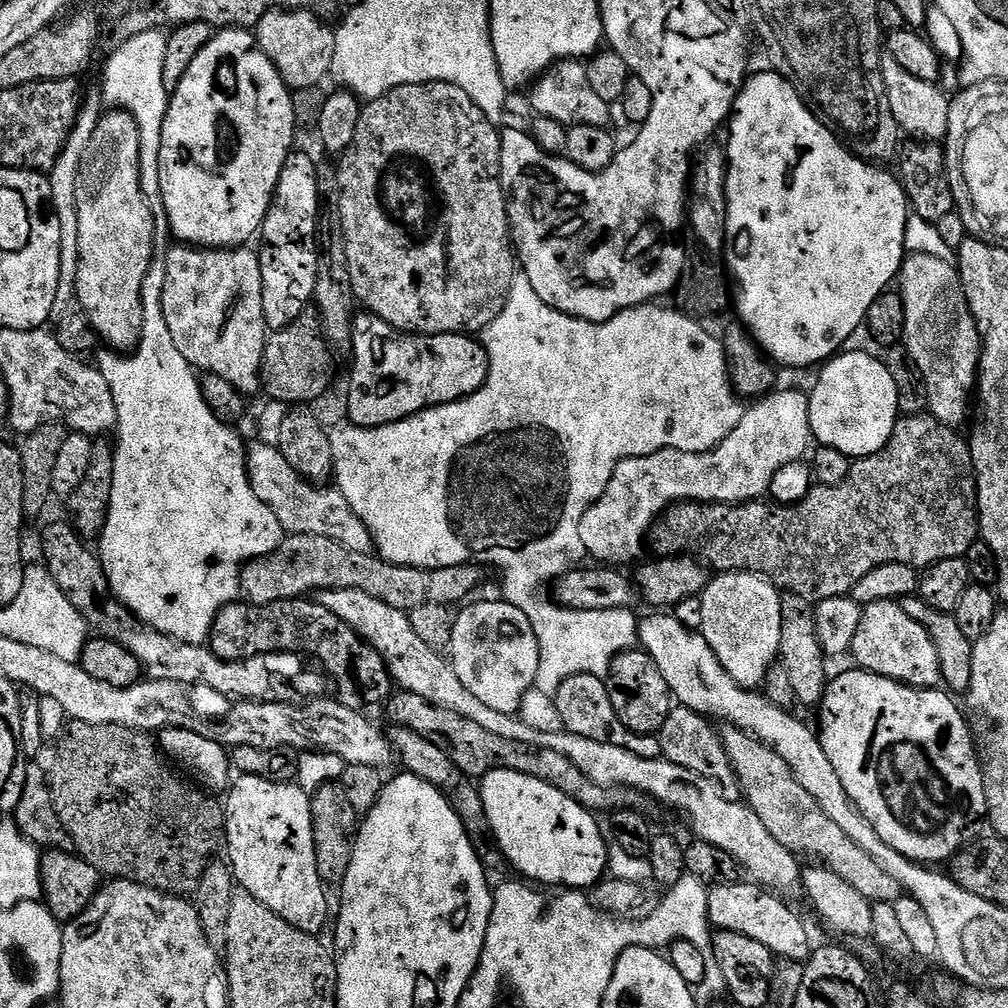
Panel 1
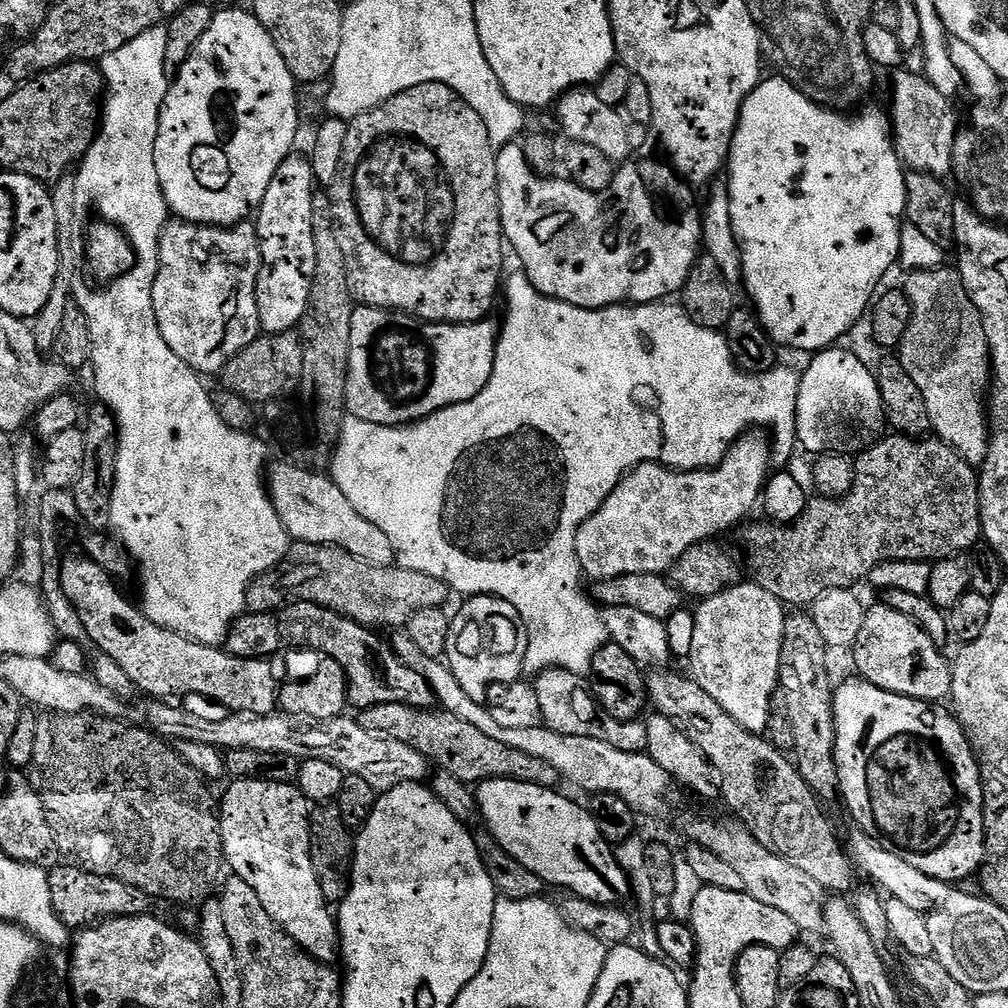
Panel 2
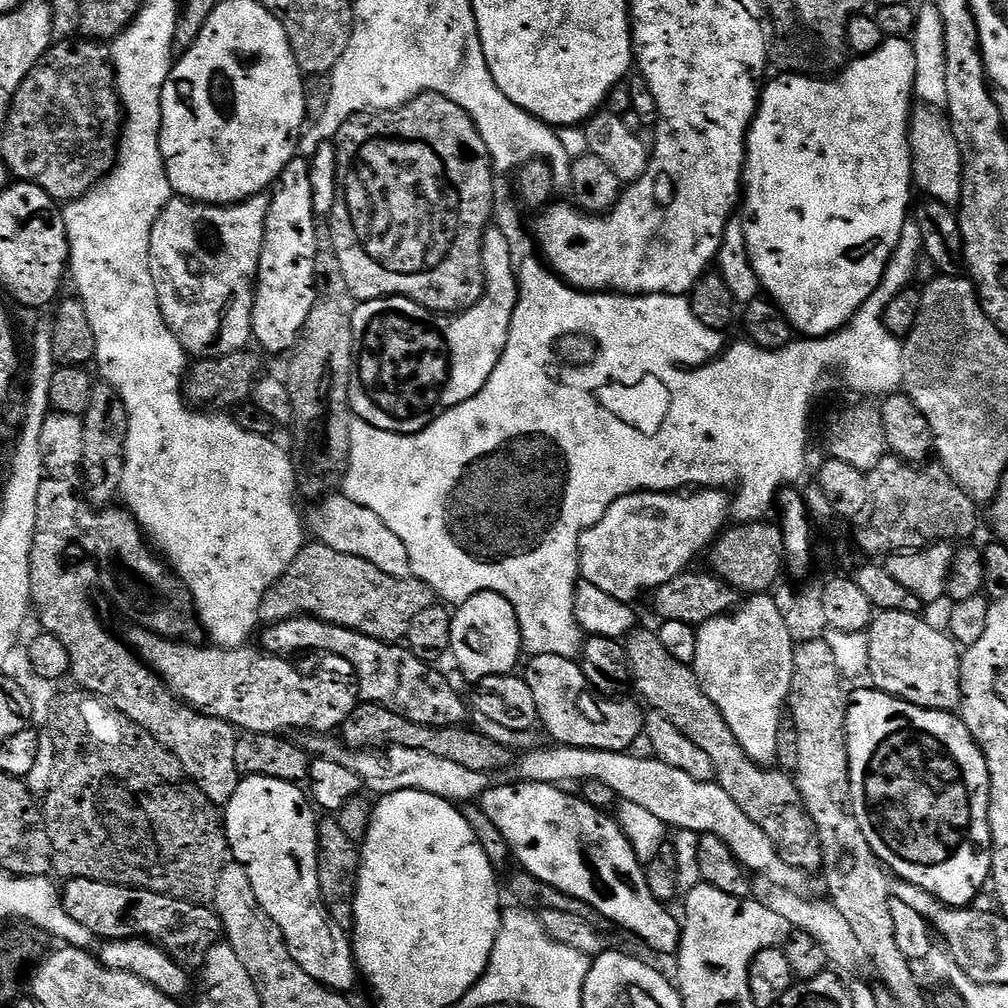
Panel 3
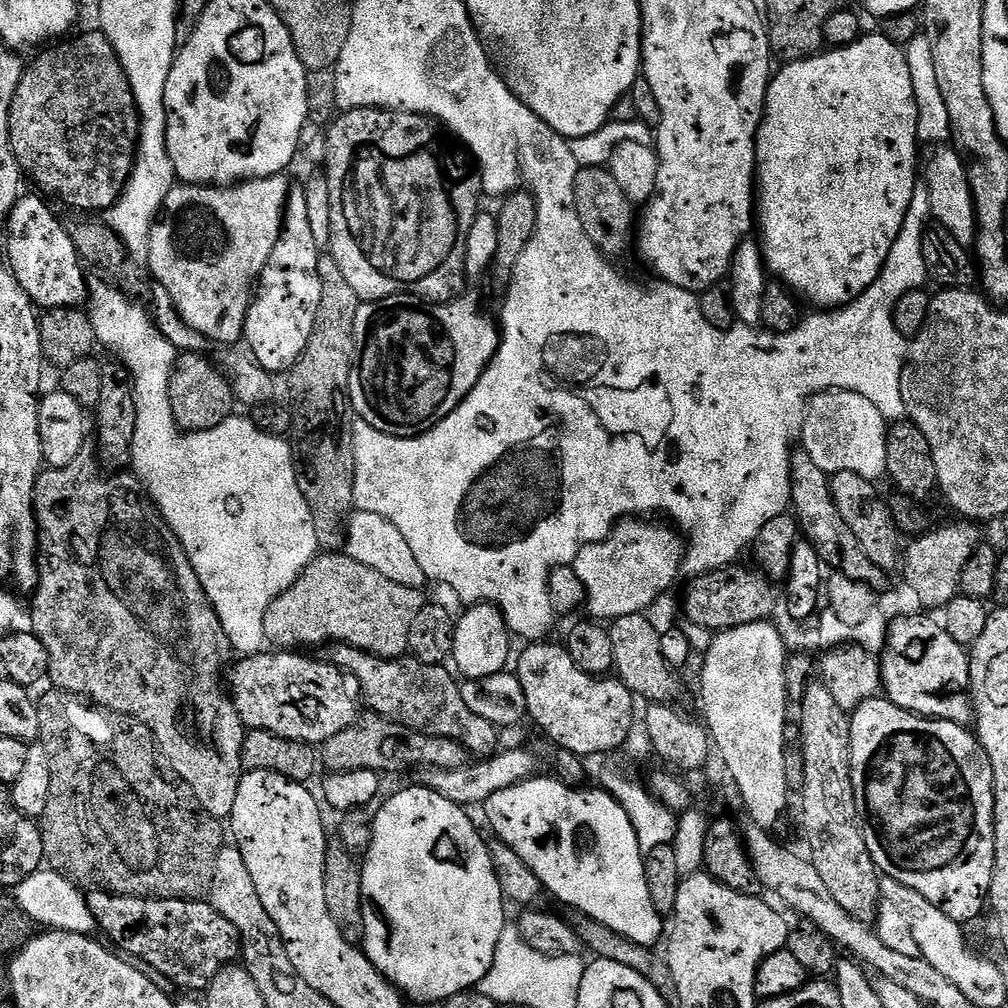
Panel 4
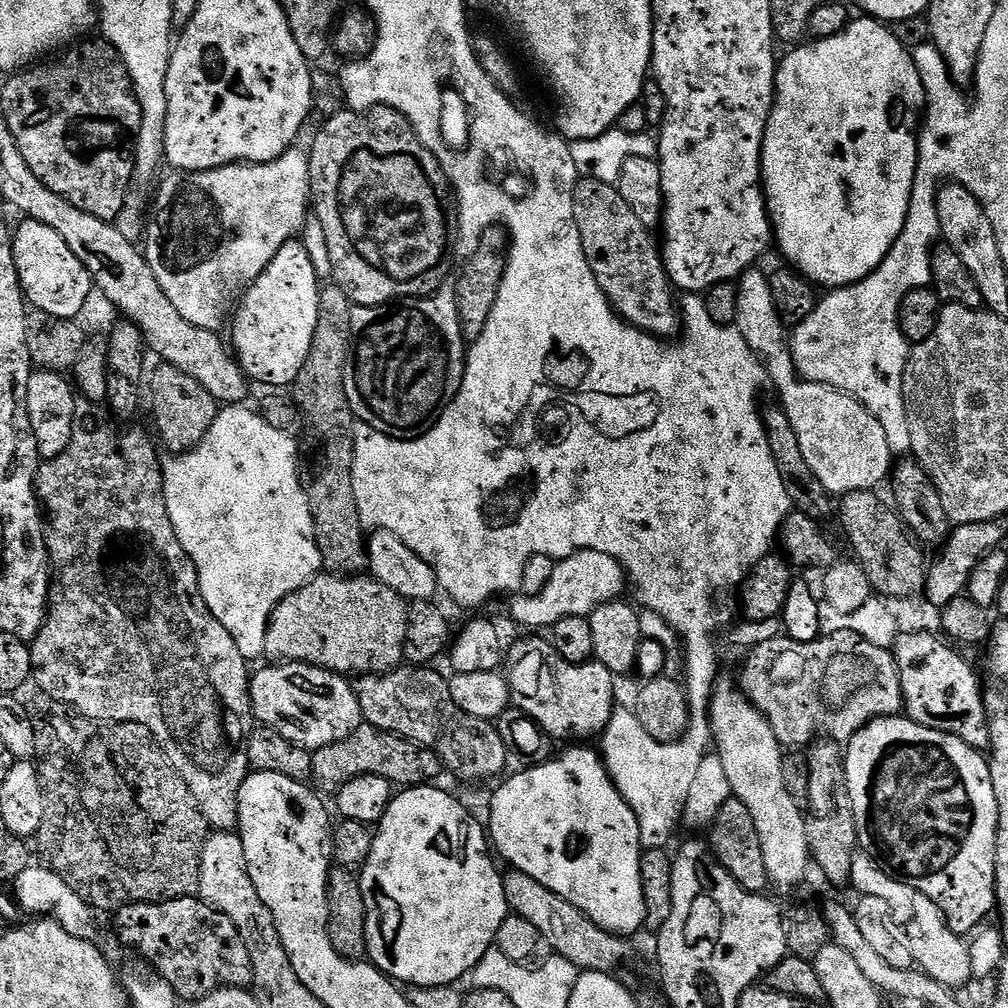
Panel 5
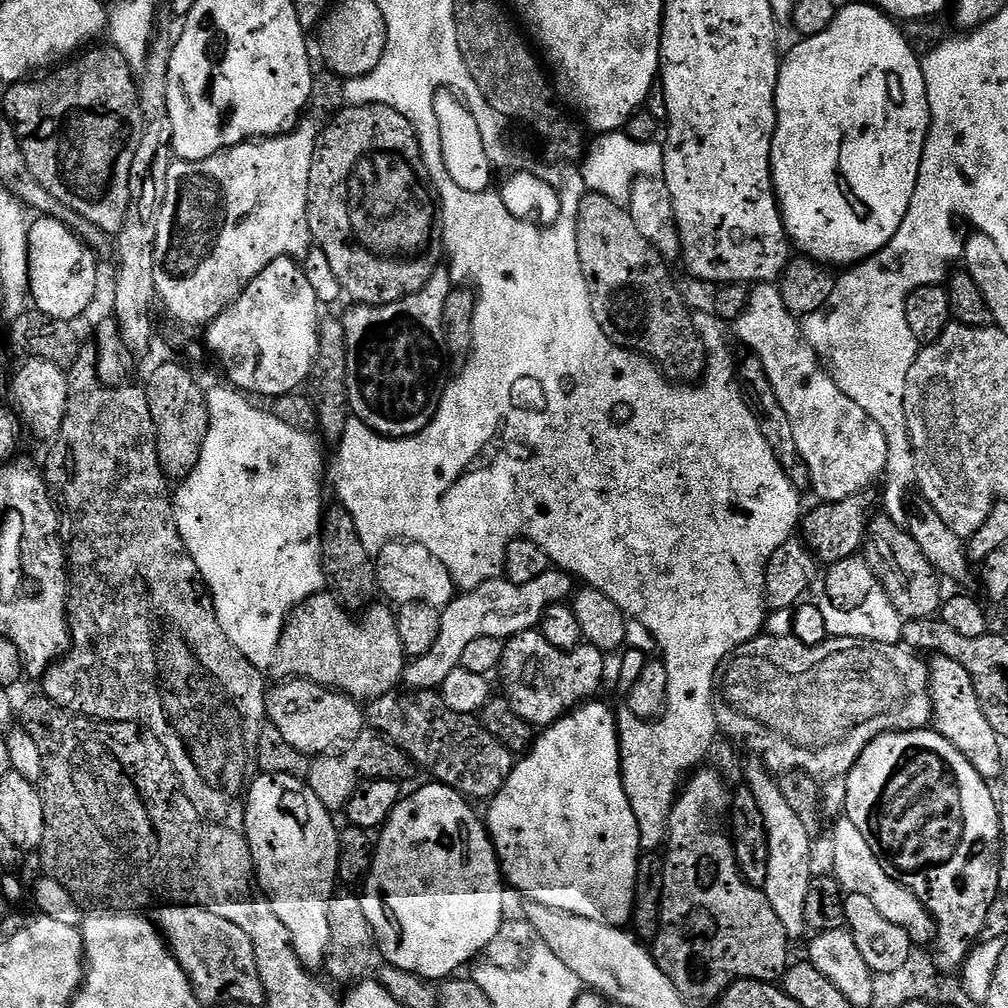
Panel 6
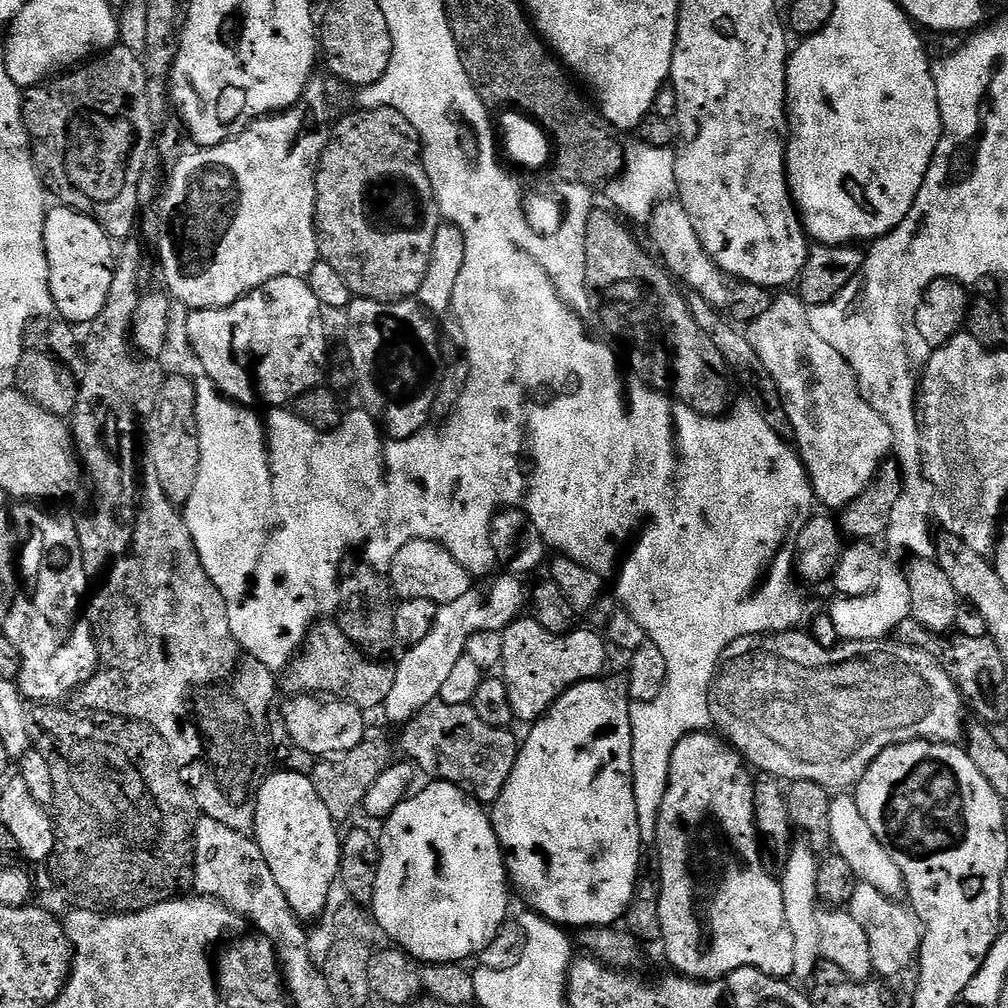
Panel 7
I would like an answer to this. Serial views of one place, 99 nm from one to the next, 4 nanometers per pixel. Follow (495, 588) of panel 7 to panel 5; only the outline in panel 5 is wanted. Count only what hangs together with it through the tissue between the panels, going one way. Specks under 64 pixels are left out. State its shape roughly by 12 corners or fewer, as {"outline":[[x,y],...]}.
{"outline":[[605,552],[555,561],[540,593],[513,595],[524,628],[551,630],[619,601],[626,573]]}

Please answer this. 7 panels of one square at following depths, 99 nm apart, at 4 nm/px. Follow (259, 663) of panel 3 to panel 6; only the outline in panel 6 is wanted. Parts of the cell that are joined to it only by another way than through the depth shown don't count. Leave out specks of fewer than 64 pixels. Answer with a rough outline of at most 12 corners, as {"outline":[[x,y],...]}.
{"outline":[[285,679],[267,719],[290,746],[331,753],[366,728],[357,701]]}

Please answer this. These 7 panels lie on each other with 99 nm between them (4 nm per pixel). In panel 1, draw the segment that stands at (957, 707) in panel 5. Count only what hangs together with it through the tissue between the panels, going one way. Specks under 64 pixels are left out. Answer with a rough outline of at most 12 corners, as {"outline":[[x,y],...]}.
{"outline":[[894,600],[861,611],[863,671],[939,689],[930,634]]}

